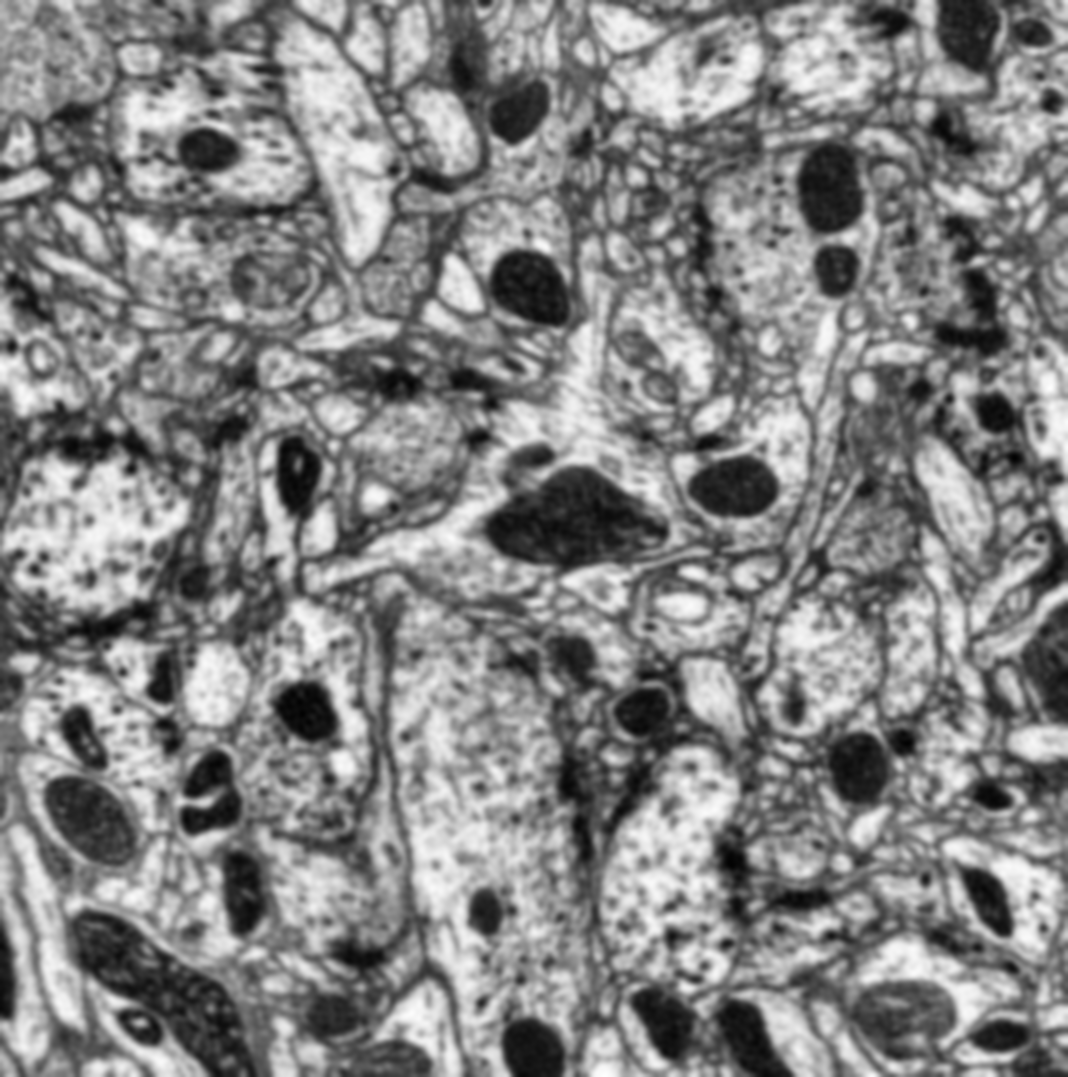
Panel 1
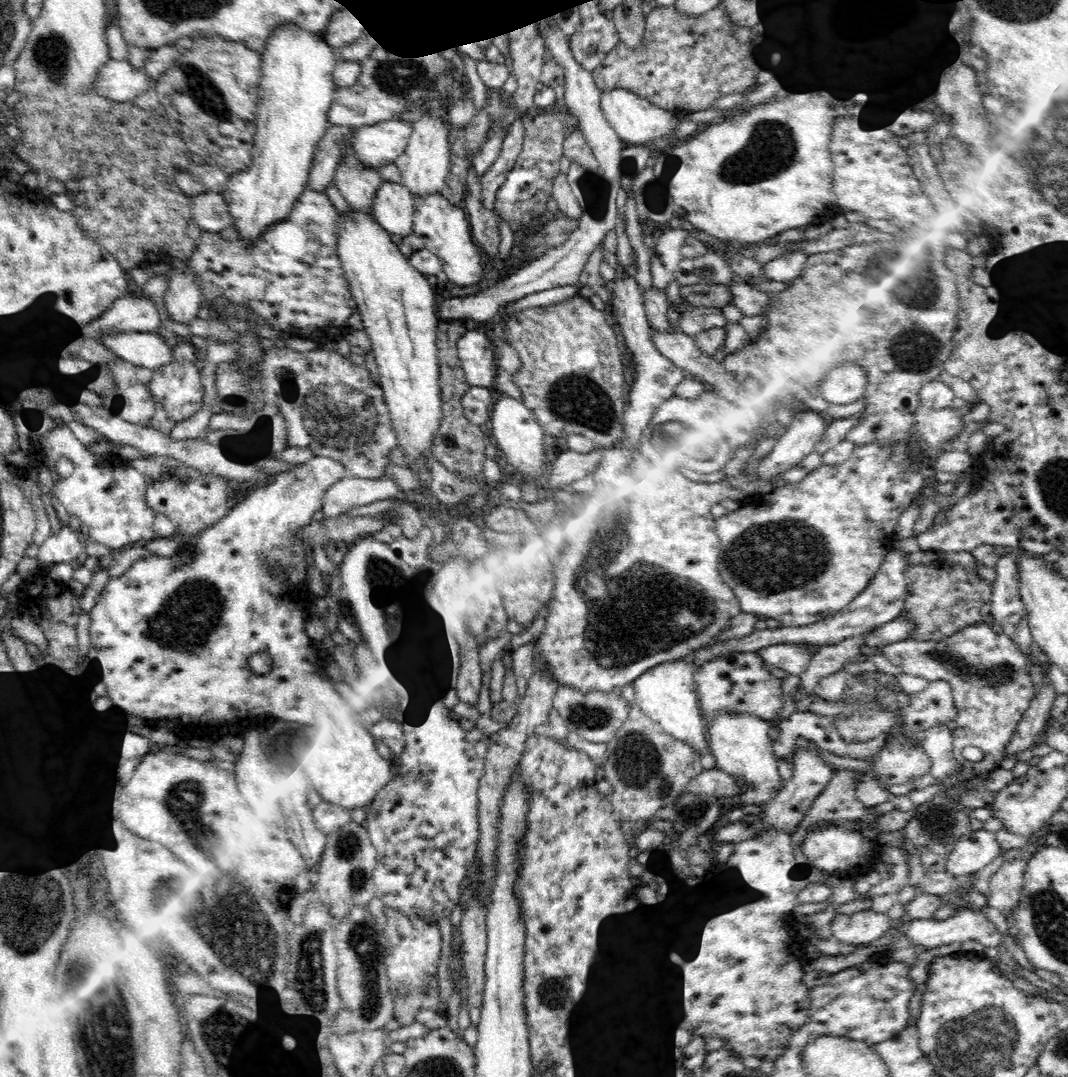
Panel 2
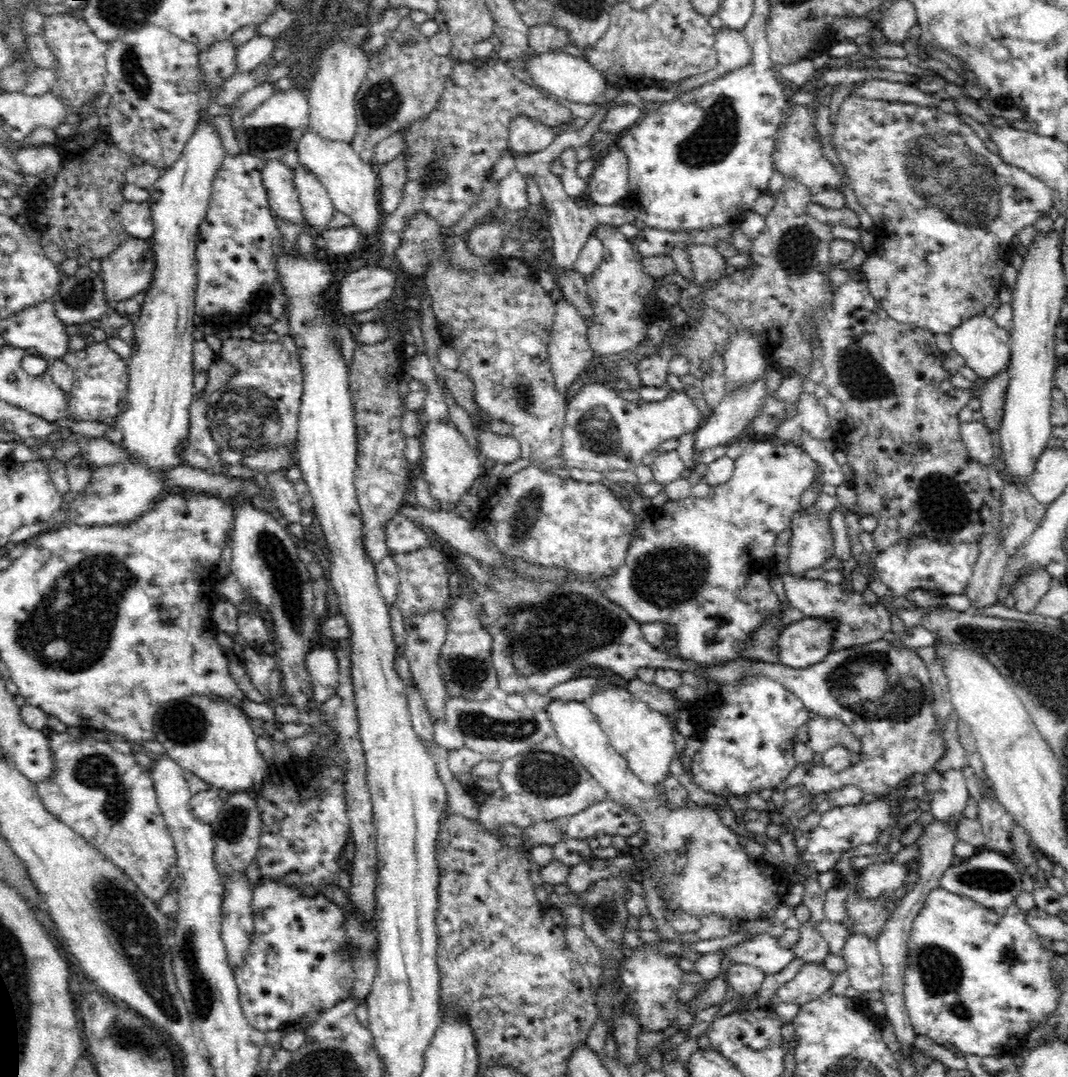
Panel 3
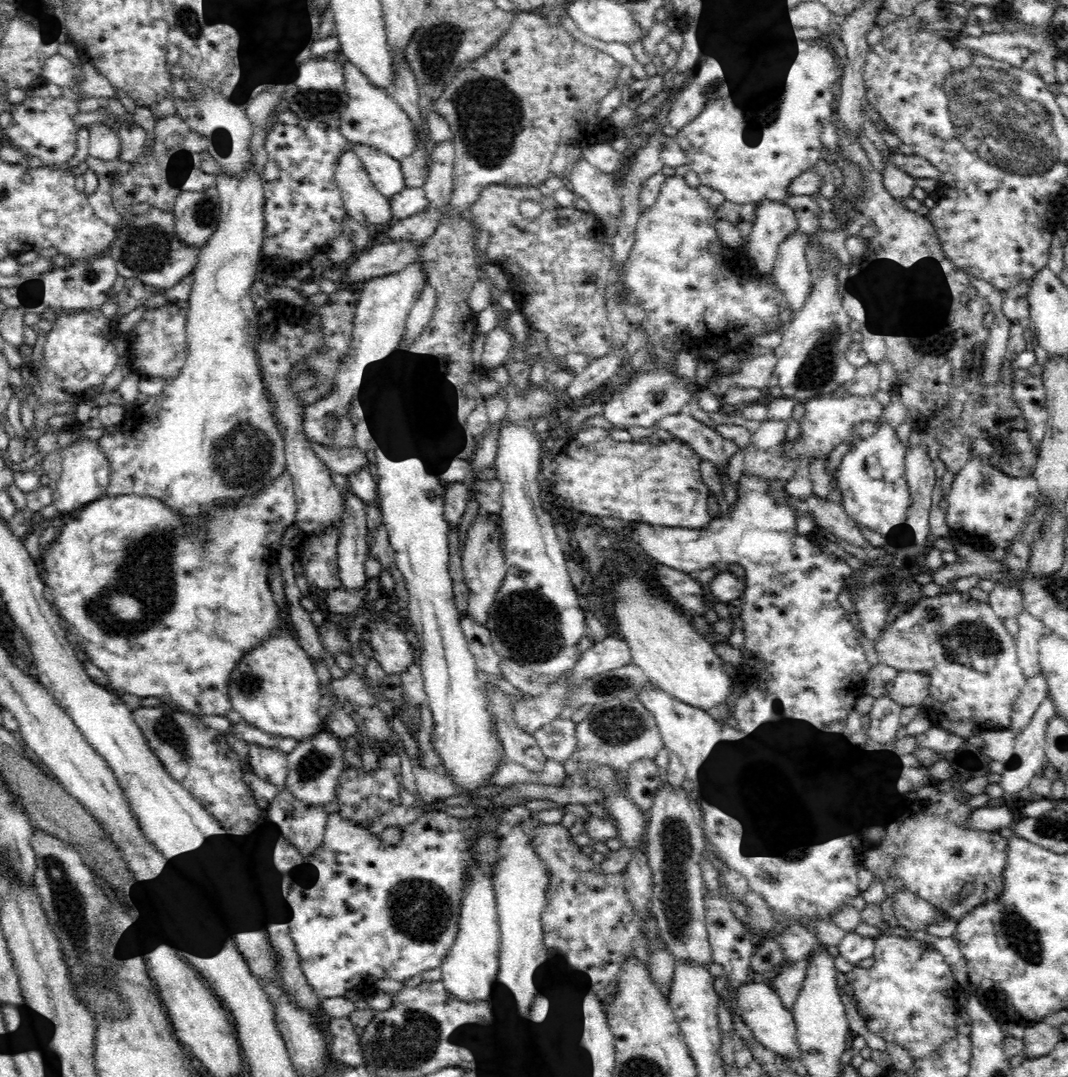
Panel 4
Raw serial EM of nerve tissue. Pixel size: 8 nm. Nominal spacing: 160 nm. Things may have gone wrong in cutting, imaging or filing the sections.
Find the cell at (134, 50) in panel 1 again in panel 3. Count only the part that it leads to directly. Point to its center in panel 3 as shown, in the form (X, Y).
(137, 219)

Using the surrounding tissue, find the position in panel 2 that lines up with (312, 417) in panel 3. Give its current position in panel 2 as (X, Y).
(406, 418)

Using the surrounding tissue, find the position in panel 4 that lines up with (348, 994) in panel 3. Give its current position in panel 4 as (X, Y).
(415, 953)

